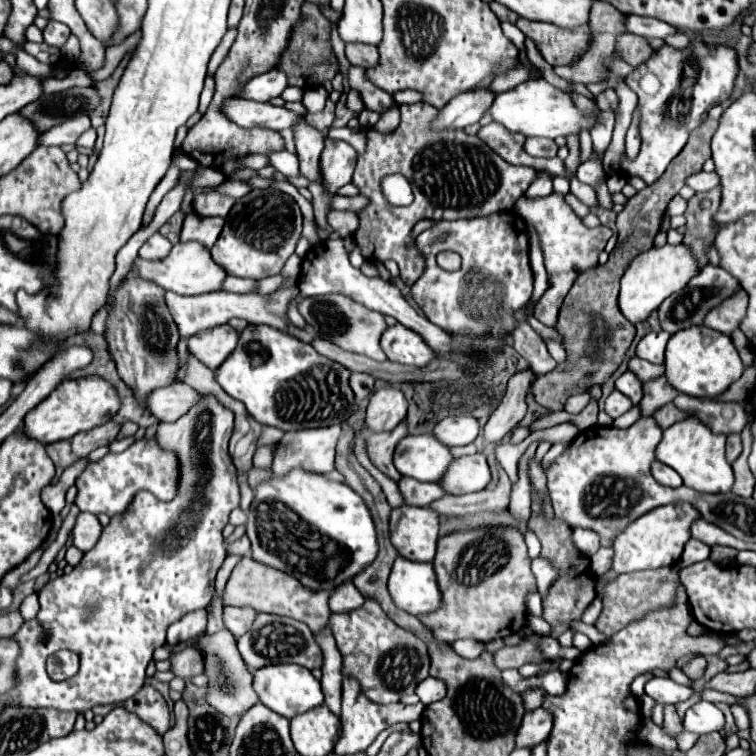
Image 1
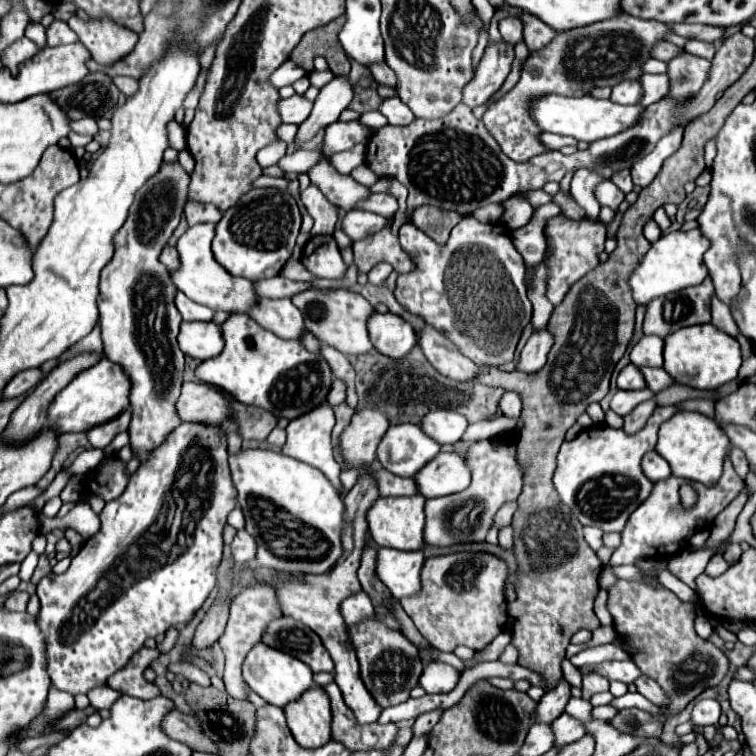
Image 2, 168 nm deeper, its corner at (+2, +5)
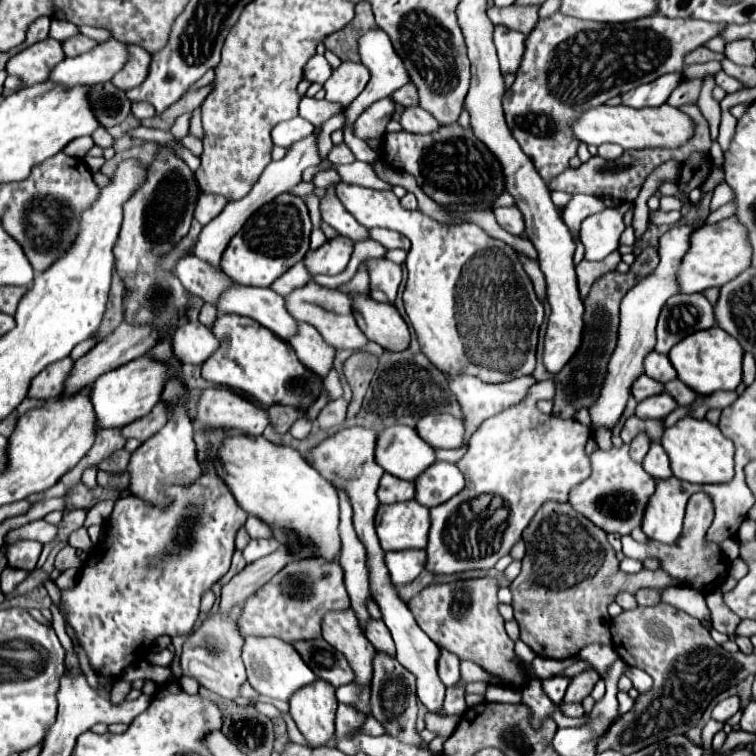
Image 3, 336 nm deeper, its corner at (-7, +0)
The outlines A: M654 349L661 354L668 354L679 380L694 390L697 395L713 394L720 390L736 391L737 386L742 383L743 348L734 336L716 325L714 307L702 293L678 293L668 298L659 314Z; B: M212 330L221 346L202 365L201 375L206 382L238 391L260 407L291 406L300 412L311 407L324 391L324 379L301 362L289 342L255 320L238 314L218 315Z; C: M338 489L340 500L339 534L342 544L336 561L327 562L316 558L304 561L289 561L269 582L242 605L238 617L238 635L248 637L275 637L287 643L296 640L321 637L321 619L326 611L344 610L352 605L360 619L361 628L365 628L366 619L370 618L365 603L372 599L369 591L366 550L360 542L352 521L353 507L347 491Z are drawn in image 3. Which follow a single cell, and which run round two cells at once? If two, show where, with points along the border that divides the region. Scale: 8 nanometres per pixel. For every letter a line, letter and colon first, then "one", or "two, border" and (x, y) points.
A: two, border (715, 325), (689, 333), (668, 353)
B: one
C: two, border (337, 560), (343, 582), (351, 604)

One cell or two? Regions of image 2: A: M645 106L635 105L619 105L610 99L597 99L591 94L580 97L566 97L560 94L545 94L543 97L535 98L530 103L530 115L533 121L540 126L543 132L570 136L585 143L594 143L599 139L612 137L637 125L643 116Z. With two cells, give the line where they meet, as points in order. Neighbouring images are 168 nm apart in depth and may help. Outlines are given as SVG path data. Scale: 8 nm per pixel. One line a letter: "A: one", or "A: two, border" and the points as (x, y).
A: one

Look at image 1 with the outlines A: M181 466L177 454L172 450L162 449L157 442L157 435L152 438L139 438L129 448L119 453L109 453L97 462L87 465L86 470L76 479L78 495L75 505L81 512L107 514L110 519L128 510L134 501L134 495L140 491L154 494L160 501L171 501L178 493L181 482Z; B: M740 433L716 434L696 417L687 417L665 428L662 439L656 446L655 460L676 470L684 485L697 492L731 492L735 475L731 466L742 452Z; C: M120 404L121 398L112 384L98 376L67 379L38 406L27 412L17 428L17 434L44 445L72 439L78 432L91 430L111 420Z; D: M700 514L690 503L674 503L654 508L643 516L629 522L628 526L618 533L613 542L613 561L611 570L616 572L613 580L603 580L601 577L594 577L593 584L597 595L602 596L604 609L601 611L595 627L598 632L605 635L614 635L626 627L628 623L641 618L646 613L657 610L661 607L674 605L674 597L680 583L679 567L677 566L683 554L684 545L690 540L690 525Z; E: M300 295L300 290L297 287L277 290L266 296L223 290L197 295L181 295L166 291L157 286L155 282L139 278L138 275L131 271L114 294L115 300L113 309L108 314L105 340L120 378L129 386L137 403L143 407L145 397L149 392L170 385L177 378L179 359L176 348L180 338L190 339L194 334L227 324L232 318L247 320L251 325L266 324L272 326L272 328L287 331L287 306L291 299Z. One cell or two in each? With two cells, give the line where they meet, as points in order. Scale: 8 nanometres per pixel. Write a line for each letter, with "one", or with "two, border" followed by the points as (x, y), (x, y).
A: one
B: two, border (727, 435), (724, 452), (725, 458), (730, 463)
C: one
D: two, border (676, 565), (673, 564), (655, 569), (641, 569), (617, 575)
E: two, border (166, 291), (164, 302), (180, 337)

